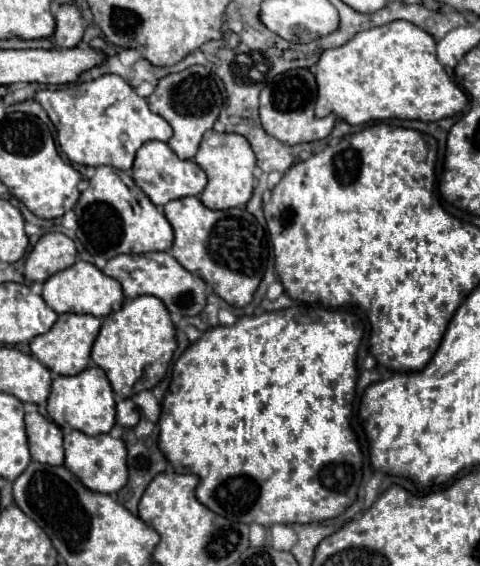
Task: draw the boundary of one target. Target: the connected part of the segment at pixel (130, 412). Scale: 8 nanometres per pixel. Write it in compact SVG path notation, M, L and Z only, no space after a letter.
M120 399L116 403L116 423L122 427L134 427L140 419L140 411L132 399Z

